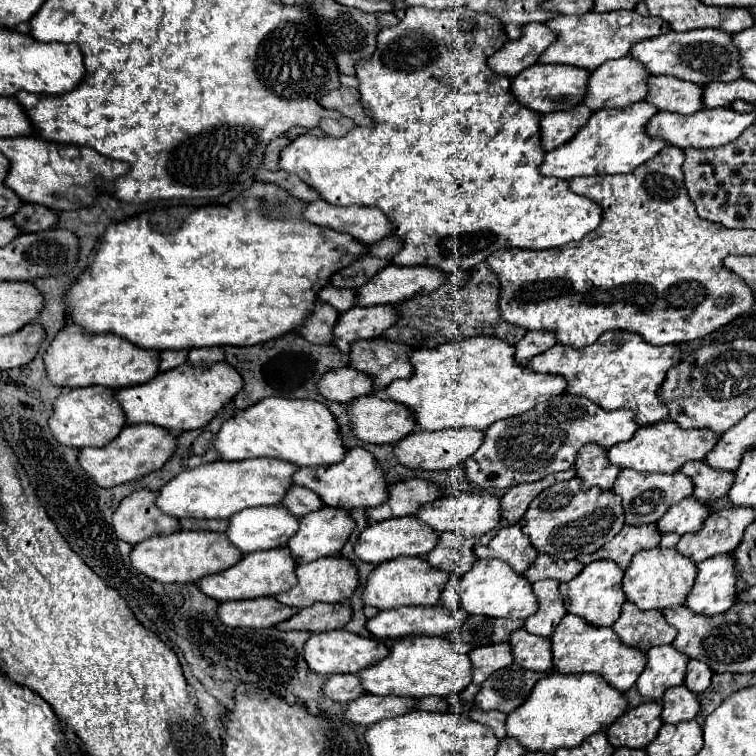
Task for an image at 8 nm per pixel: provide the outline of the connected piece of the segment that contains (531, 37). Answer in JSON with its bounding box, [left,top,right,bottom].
[487,23,553,79]

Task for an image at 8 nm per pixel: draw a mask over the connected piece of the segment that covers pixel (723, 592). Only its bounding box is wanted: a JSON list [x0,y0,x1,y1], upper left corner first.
[685,555,737,615]

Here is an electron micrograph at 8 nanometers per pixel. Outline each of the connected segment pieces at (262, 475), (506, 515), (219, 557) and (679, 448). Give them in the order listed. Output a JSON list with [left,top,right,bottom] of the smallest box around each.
[[155,459,297,519],[501,475,555,525],[131,531,243,583],[607,421,719,473]]

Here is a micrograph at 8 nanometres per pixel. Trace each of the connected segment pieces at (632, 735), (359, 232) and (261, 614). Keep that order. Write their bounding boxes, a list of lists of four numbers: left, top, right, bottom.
[[607,701,663,749],[303,199,391,245],[217,597,299,627]]

